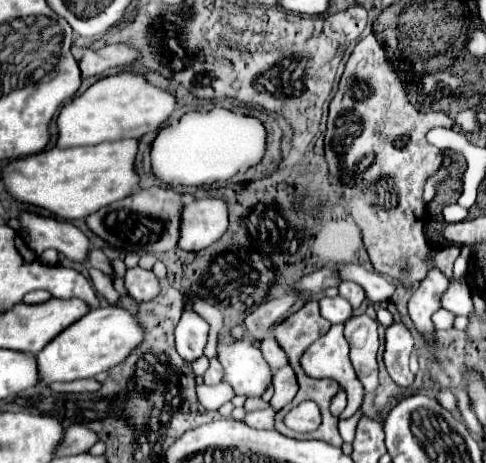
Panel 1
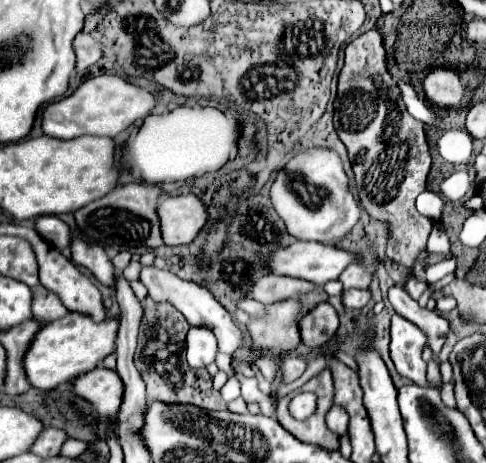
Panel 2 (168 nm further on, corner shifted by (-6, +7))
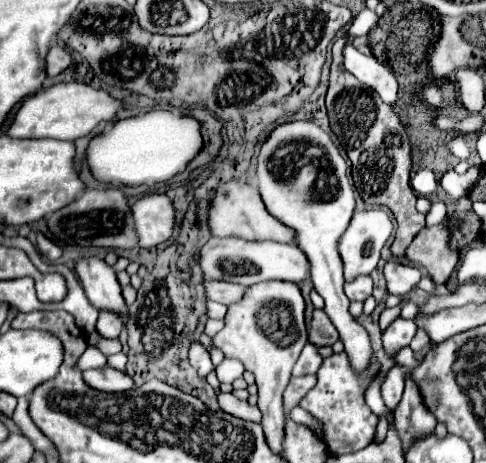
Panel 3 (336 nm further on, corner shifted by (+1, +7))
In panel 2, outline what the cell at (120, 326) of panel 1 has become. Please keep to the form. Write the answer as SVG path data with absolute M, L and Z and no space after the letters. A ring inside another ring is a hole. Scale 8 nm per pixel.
M69 312L59 320L47 322L35 336L31 348L27 350L25 372L29 382L35 388L51 390L57 388L59 384L73 380L75 376L95 370L103 362L103 358L107 358L115 350L117 332L119 332L117 318L105 318L101 322L95 322L91 316L79 312Z

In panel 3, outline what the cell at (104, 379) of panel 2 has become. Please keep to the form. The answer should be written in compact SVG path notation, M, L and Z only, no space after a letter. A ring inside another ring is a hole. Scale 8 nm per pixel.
M110 366L86 370L84 382L90 384L92 388L96 388L96 390L102 390L102 392L126 392L134 386L134 380L126 372L114 370Z

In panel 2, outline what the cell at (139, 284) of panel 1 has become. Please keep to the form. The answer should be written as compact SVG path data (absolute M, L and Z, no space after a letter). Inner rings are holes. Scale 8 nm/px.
M143 266L139 280L149 290L149 298L153 302L157 302L157 304L169 302L169 304L173 304L187 318L187 322L191 326L211 328L213 334L215 334L215 338L217 338L217 342L219 342L219 352L225 352L225 354L233 356L237 350L243 350L245 344L249 344L249 338L245 336L245 332L233 322L233 318L225 310L225 306L219 304L219 300L203 284L197 284L197 282L191 282L191 280L183 280L183 278L175 276L173 272L169 272L169 270L159 270L155 266Z

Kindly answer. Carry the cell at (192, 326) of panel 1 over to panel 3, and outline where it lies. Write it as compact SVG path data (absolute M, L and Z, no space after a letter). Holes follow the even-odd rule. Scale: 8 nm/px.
M196 342L190 348L190 364L196 368L196 372L198 372L200 378L206 378L206 374L214 368L212 362L210 362L208 350L202 344L196 344Z

